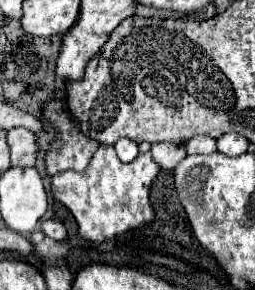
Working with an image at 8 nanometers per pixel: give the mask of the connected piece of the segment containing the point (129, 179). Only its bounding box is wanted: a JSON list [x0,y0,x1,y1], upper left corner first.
[53,146,161,242]

